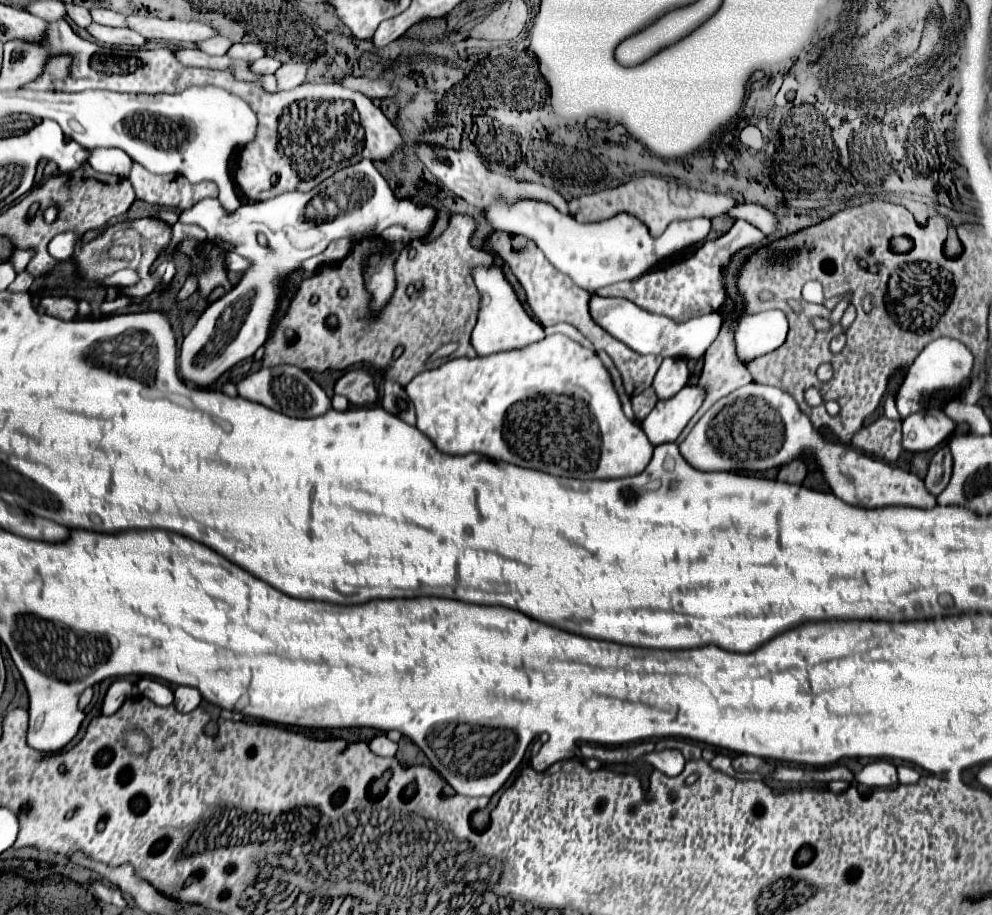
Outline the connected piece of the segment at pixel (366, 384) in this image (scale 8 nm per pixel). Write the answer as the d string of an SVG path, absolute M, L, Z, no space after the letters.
M352 370L344 374L336 382L334 392L346 396L352 406L368 406L374 404L378 398L378 392L372 384L372 376L368 374L368 370Z

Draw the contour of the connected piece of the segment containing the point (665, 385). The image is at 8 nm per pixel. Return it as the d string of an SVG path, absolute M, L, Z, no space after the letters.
M666 358L658 368L652 388L656 390L658 400L668 400L678 394L688 382L688 368L682 358Z

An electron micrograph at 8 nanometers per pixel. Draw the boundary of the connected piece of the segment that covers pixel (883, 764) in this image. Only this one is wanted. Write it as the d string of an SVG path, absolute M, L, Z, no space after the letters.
M876 760L866 764L864 768L855 774L854 781L872 788L890 788L898 784L896 766L888 760Z

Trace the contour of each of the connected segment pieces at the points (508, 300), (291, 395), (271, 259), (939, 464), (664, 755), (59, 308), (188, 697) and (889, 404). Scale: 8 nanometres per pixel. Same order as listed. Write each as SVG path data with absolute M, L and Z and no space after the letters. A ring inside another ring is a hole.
M480 266L478 270L474 270L474 282L476 282L478 292L482 296L478 322L472 330L472 346L478 352L478 356L490 356L496 352L518 350L528 344L540 342L544 338L542 326L536 324L532 320L532 316L528 316L528 312L522 308L514 288L508 284L504 272L498 266L492 266L492 268Z
M298 366L262 368L262 370L246 376L242 382L238 382L238 394L246 400L258 402L262 406L268 406L276 412L282 412L282 414L294 416L294 418L316 418L316 416L326 414L332 408L328 394Z
M366 158L358 164L336 170L334 176L326 178L322 184L306 194L286 192L262 202L242 204L234 212L226 212L222 210L222 206L218 206L216 188L212 186L212 182L208 182L208 188L204 188L202 182L188 184L184 178L168 174L164 176L163 184L160 184L158 174L150 174L138 164L132 166L128 180L134 186L136 198L148 204L182 208L184 202L196 202L192 208L180 212L178 220L182 223L172 227L172 242L170 250L166 252L166 259L172 258L184 240L195 238L204 241L208 234L212 242L216 242L216 236L220 236L220 242L228 250L246 256L252 262L252 266L232 288L232 292L212 302L198 316L196 324L182 340L178 358L180 376L200 388L210 388L228 368L232 368L240 360L254 356L254 352L264 344L272 330L272 318L282 300L284 280L300 268L302 260L324 252L326 246L338 238L358 240L368 234L382 234L382 230L386 230L388 226L402 226L408 232L424 232L436 220L434 206L416 206L408 198L396 198L386 178ZM258 234L264 234L268 238L268 248L258 244Z
M942 446L934 456L932 456L932 462L930 462L930 468L928 468L928 474L924 478L924 484L928 488L930 494L938 496L948 480L950 480L950 474L952 474L952 456L950 456L950 450L948 446Z
M678 750L652 752L652 754L646 754L635 761L637 764L643 762L652 764L654 768L658 768L660 772L664 772L668 776L678 776L684 770L684 764L686 764L682 752L678 752Z
M56 296L56 312L50 312L52 316L58 316L58 318L64 318L64 320L70 320L74 314L76 314L76 302L74 298L66 298L66 296Z
M178 686L174 692L174 706L178 712L192 712L194 708L198 708L202 694L190 686Z
M938 338L938 340L930 342L918 354L918 358L914 360L914 364L910 366L910 370L908 370L908 374L906 374L906 378L904 378L900 390L898 390L896 402L894 402L894 396L888 396L886 398L886 402L884 402L884 414L886 414L886 418L900 420L900 414L902 414L902 418L906 418L912 412L924 410L922 400L928 398L928 394L932 394L934 390L958 388L958 386L966 384L970 380L972 366L974 366L974 356L972 356L972 352L962 342L952 340L952 338ZM896 406L898 406L898 410L896 410Z

